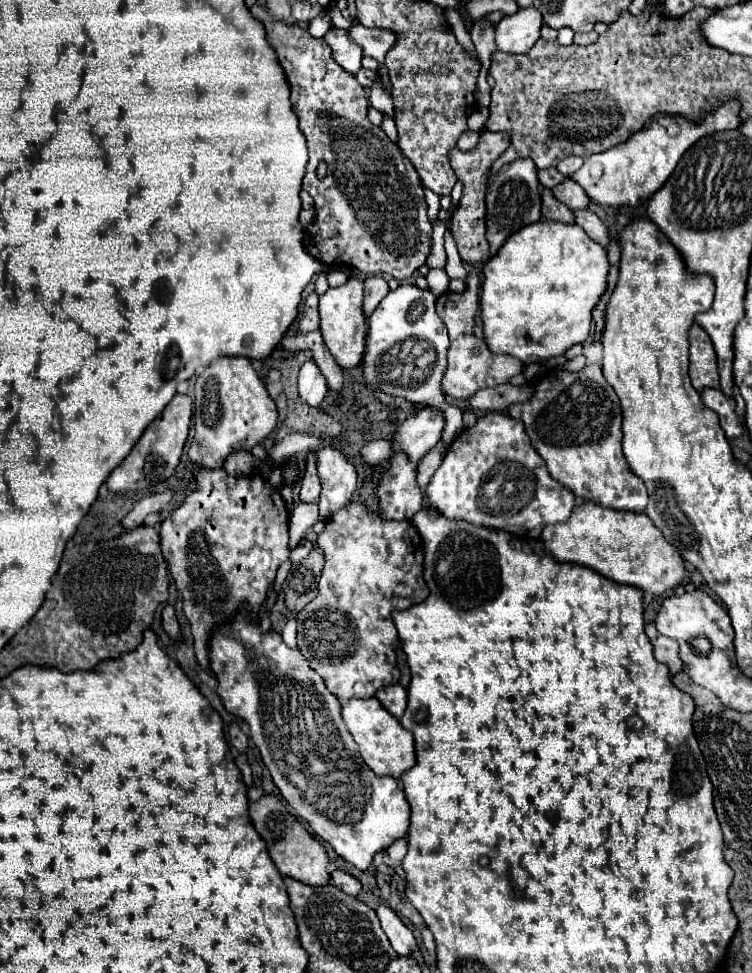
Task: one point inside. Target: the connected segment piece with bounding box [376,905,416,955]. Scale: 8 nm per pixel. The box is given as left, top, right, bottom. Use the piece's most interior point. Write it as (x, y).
(402, 939)

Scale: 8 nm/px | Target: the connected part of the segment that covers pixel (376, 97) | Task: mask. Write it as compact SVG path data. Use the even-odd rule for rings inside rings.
M378 77L376 81L374 81L374 85L370 87L370 105L374 107L374 109L378 109L378 111L384 111L384 113L388 113L390 117L392 117L392 95L390 95L390 91L384 87L384 83L382 83L382 79Z

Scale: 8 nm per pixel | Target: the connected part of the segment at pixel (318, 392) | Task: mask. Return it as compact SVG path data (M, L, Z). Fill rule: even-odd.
M314 361L302 365L298 375L298 391L300 391L300 399L310 407L318 407L322 403L328 387L324 375L318 371Z

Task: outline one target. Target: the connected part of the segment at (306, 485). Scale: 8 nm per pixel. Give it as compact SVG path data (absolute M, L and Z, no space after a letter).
M310 451L306 459L306 475L302 479L300 487L300 501L318 501L320 495L320 479L318 479L318 469L316 469L316 453Z

